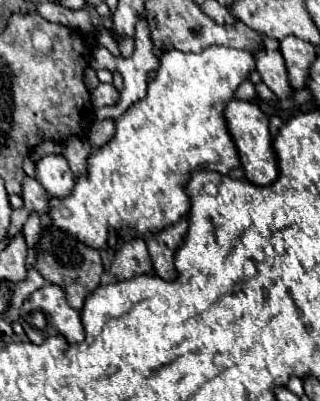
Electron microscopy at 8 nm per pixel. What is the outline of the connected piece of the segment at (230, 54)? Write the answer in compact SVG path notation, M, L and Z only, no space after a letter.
M210 46L210 48L204 48L202 52L194 54L194 52L180 52L180 50L168 50L162 54L162 60L160 60L160 68L158 68L158 76L156 80L148 82L148 94L144 100L140 100L138 104L130 106L126 110L126 114L122 114L118 120L116 120L116 136L114 140L110 140L106 146L102 146L100 150L96 150L90 158L88 158L88 178L78 178L76 180L76 186L74 186L74 192L68 196L68 198L52 198L50 202L50 226L58 226L60 230L66 230L68 234L74 234L74 238L78 238L80 242L86 242L88 246L94 246L98 250L106 248L106 236L110 232L110 228L118 230L118 234L122 236L124 232L136 232L138 236L146 234L146 232L156 232L156 230L162 230L170 224L176 224L182 216L188 214L190 210L190 198L186 194L186 186L192 178L194 172L200 172L200 170L216 170L220 174L228 174L230 170L234 168L240 168L240 156L238 156L238 150L236 150L236 144L234 144L234 138L226 126L226 118L224 118L224 108L226 104L234 98L234 92L238 90L238 86L248 80L250 72L256 70L256 54L258 50L236 50L236 48L224 48L224 46Z

